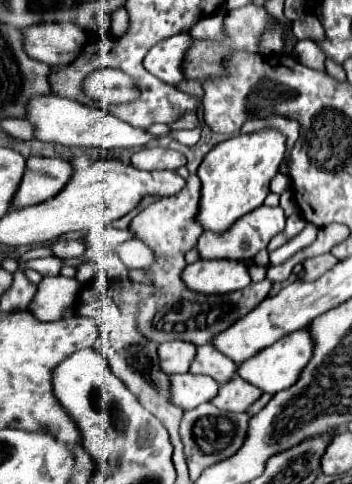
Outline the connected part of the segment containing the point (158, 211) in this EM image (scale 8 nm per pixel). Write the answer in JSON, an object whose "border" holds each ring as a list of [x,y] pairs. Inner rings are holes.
{"border":[[[195,174],[189,176],[183,190],[179,190],[173,198],[163,198],[147,206],[129,224],[129,232],[133,234],[133,238],[141,240],[155,254],[155,262],[147,268],[149,282],[155,288],[155,292],[149,298],[141,300],[137,306],[137,330],[145,338],[157,344],[169,340],[191,342],[195,346],[207,344],[211,342],[213,334],[223,332],[241,316],[245,316],[271,290],[269,280],[261,280],[257,284],[251,284],[243,290],[229,294],[195,294],[185,288],[185,284],[179,278],[185,266],[185,252],[195,248],[197,238],[203,234],[201,226],[197,226],[195,222],[195,214],[199,206],[199,186],[201,180]]]}

